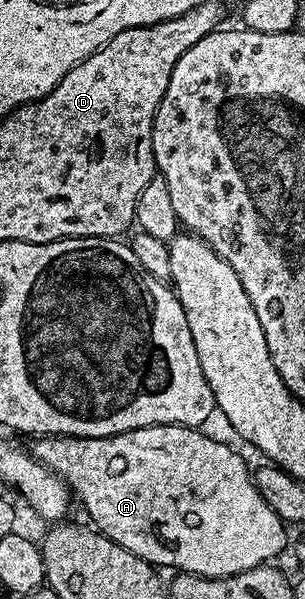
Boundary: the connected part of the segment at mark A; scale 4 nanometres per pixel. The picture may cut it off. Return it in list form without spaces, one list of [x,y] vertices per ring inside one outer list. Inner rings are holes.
[[[157,424],[147,428],[137,428],[121,432],[115,436],[40,436],[31,439],[28,444],[28,451],[31,456],[36,457],[48,470],[52,470],[70,489],[71,493],[82,503],[84,511],[90,515],[89,523],[101,535],[124,546],[124,550],[132,550],[136,558],[144,558],[144,562],[153,564],[159,569],[178,568],[179,573],[191,576],[209,576],[211,578],[225,578],[235,576],[244,570],[258,568],[261,564],[274,562],[282,552],[286,544],[287,525],[268,506],[268,502],[260,494],[260,490],[254,485],[251,465],[246,465],[246,460],[238,452],[233,452],[222,440],[213,440],[205,436],[198,428],[186,428],[183,424]]]

